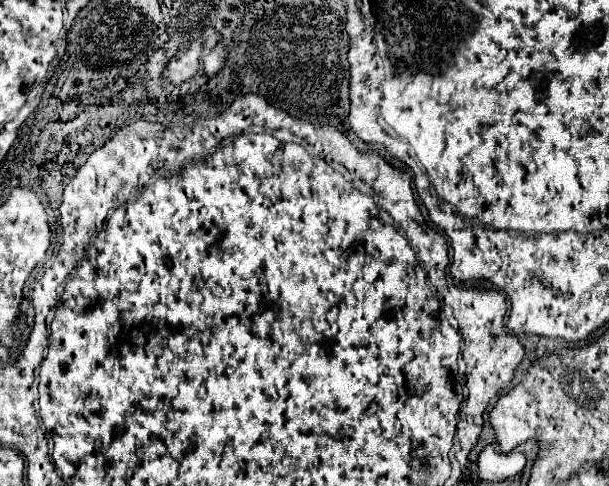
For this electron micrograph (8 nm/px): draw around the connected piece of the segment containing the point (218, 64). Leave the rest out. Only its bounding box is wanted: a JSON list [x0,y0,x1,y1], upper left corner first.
[202,43,224,79]

